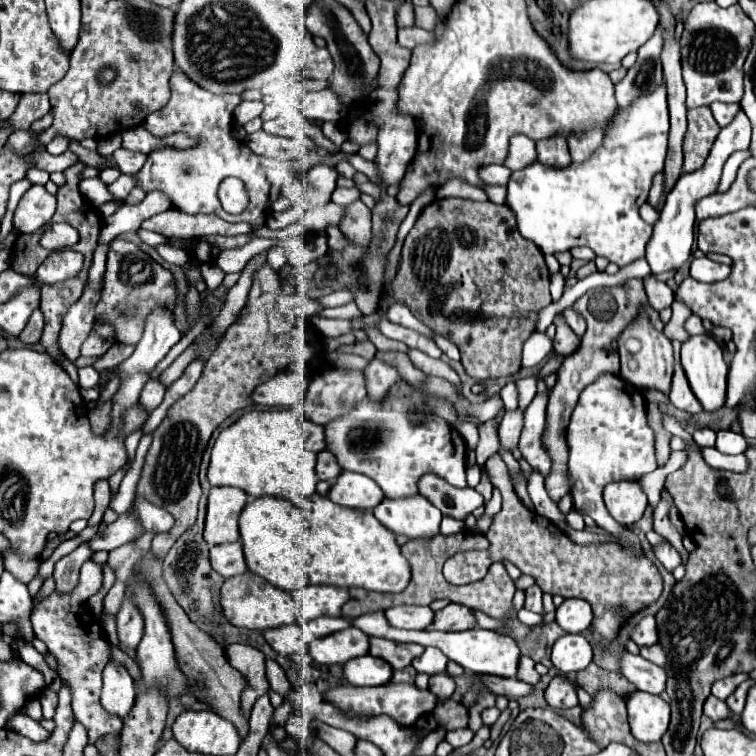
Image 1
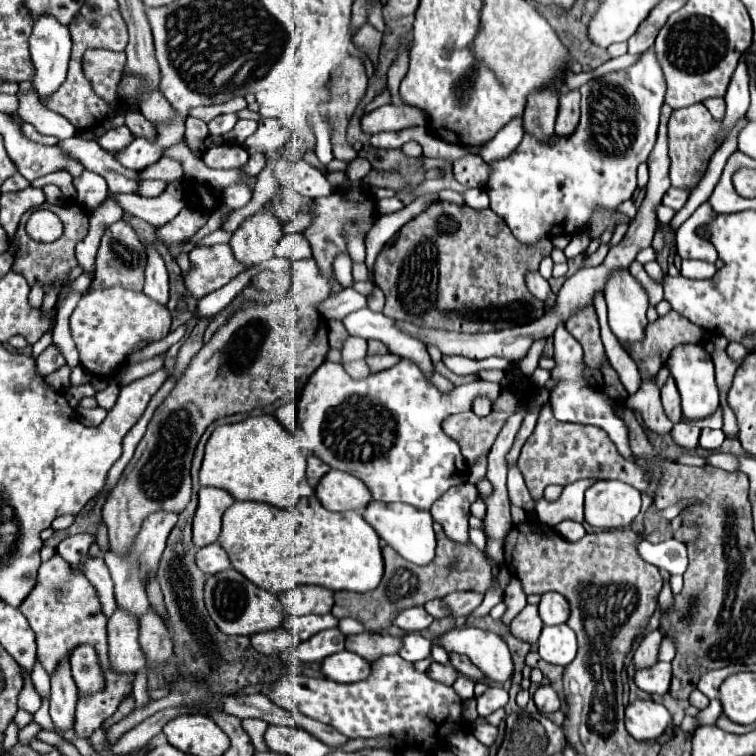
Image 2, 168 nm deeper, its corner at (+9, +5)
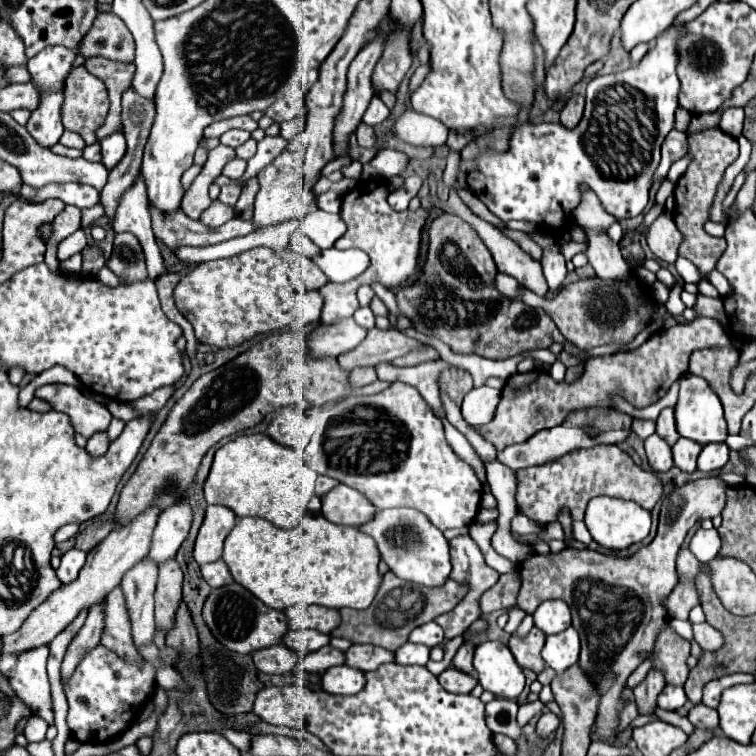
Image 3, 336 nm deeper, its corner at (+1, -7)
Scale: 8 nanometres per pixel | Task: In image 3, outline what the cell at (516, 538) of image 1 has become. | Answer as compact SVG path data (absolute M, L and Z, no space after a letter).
M716 476L700 478L694 482L686 482L680 488L674 488L668 496L662 498L660 512L664 512L664 516L662 516L662 524L658 526L656 538L648 546L640 548L640 552L636 552L630 558L614 558L608 554L592 552L588 548L584 550L566 548L564 552L552 554L552 556L534 554L526 562L520 564L518 570L522 574L522 588L518 594L518 608L522 608L526 614L532 614L544 600L558 598L558 600L564 600L572 610L572 622L574 622L574 628L580 632L580 642L582 642L580 668L590 676L590 680L600 688L600 694L602 694L600 708L598 708L598 736L600 738L608 738L610 742L616 740L618 712L622 710L620 692L624 690L626 678L636 670L636 666L650 652L658 630L666 624L666 610L662 608L662 600L676 586L676 554L686 538L686 532L698 520L714 518L724 510L726 490L728 490L728 484Z

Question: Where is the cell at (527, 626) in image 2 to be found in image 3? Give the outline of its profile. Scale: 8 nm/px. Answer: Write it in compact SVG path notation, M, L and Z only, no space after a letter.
M532 628L526 638L512 636L508 646L510 646L516 662L522 668L528 668L528 670L540 674L544 670L544 660L540 656L540 650L542 650L544 640L546 640L546 634L542 630L538 630L538 628Z

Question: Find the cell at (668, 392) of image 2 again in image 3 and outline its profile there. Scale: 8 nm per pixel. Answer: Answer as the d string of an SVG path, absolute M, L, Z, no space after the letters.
M664 408L656 420L656 434L662 436L670 446L680 438L674 424L674 408Z

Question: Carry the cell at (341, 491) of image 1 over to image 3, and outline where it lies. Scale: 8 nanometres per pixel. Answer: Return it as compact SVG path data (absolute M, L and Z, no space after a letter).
M338 484L322 498L322 516L334 524L362 526L372 520L374 512L370 500L346 484Z

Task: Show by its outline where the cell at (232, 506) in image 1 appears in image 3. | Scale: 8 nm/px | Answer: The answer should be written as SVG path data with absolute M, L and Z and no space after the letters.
M208 506L200 532L196 536L194 560L202 564L210 564L222 558L224 538L236 524L236 514L226 506Z

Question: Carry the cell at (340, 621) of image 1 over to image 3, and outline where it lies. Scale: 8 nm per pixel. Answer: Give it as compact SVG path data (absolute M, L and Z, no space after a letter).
M288 630L286 636L282 638L282 644L290 650L294 650L300 658L304 658L306 654L326 646L330 642L330 636L316 632L316 630Z

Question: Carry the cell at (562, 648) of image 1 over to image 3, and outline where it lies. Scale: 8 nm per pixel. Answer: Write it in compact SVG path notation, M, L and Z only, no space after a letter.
M570 626L560 634L546 636L546 644L542 648L542 658L558 674L562 674L566 668L576 664L578 654L580 654L580 638L578 638L576 628Z

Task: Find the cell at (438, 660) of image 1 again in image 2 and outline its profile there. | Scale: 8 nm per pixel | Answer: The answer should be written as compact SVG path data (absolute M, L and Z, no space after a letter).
M406 634L402 640L404 640L404 646L402 646L402 650L400 650L398 654L400 654L404 660L408 660L408 662L418 662L418 660L430 658L432 642L426 640L424 636L420 636L420 634Z

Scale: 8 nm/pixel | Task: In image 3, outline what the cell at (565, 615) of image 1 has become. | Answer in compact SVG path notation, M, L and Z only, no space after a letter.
M546 600L536 608L534 624L544 634L558 634L570 626L570 608L562 600Z

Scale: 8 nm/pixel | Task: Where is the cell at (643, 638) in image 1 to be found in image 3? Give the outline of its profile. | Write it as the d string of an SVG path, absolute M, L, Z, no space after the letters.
M650 670L648 676L644 678L644 682L640 682L636 688L634 688L634 698L636 698L636 704L638 704L638 714L654 714L654 708L656 708L656 698L658 694L662 692L664 688L664 676L662 672L658 670Z

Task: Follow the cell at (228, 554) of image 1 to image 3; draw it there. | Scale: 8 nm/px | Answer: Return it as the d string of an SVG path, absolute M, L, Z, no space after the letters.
M224 560L204 564L204 566L200 568L200 572L202 572L202 578L204 578L212 588L220 588L220 586L226 586L226 584L232 584L232 582L234 582L228 566L224 564Z

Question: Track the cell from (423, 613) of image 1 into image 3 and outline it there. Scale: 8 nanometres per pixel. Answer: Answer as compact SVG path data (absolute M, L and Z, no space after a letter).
M428 622L428 624L424 624L424 626L418 626L418 628L414 628L412 634L410 634L410 642L424 644L424 646L428 646L428 648L438 646L442 640L444 640L444 630L442 630L436 622Z

